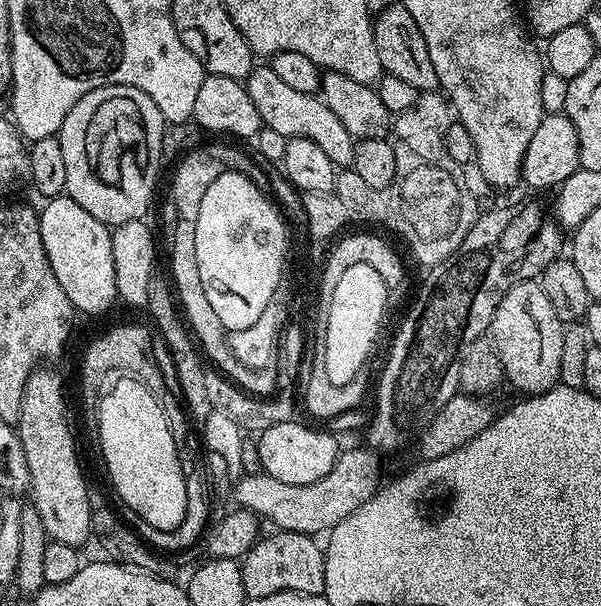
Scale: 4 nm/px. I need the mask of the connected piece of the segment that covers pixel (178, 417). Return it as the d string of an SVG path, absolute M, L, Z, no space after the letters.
M123 324L120 328L115 328L112 332L107 332L104 336L99 336L87 350L82 353L81 358L87 361L87 388L91 388L91 384L95 384L95 376L106 377L111 371L119 372L115 374L130 374L132 377L142 380L143 387L151 389L152 393L158 394L159 407L165 414L167 419L167 429L173 434L173 442L175 443L175 455L177 457L178 467L182 468L183 475L185 477L185 499L183 502L183 517L181 522L176 524L173 530L168 532L158 533L157 539L159 539L158 551L163 554L171 554L167 552L183 552L186 548L191 548L199 540L199 535L203 531L206 533L207 519L211 516L211 504L207 501L207 480L203 477L203 472L199 469L199 456L191 449L191 444L187 441L187 420L189 421L188 413L185 411L184 405L181 403L180 397L176 395L174 391L162 392L163 388L163 372L150 360L149 357L153 355L155 348L151 345L151 336L142 328L139 324Z

